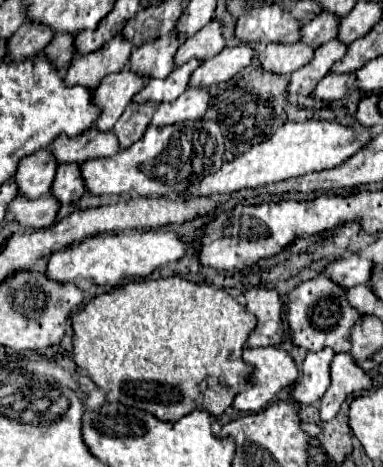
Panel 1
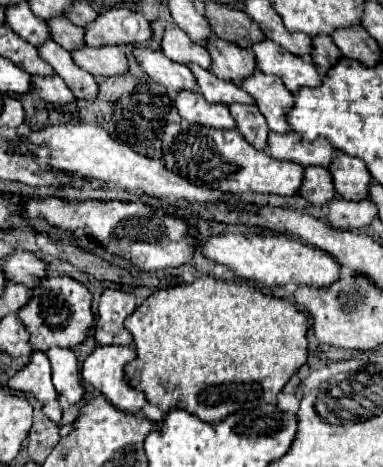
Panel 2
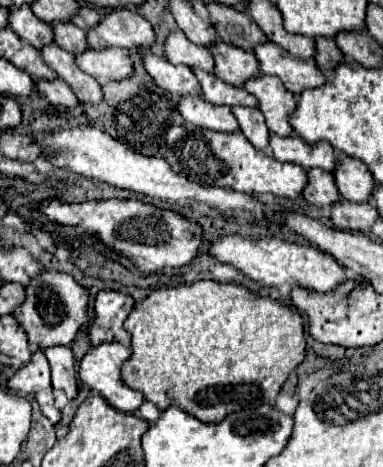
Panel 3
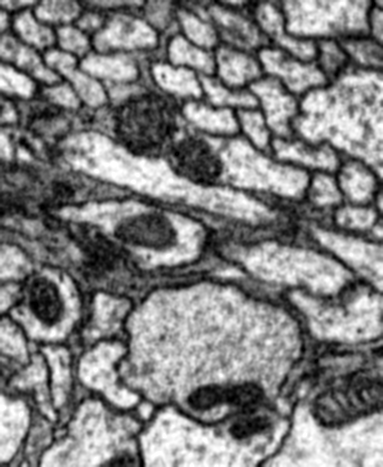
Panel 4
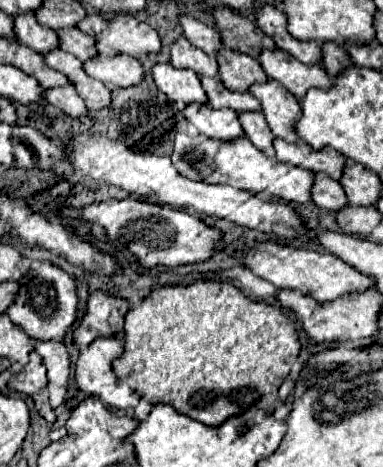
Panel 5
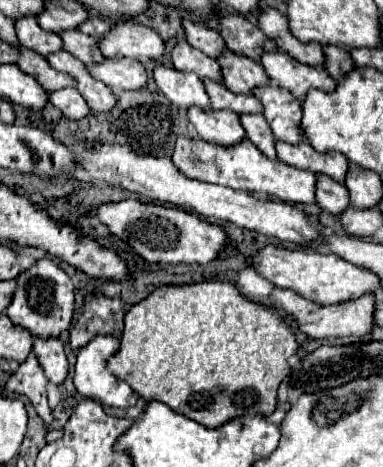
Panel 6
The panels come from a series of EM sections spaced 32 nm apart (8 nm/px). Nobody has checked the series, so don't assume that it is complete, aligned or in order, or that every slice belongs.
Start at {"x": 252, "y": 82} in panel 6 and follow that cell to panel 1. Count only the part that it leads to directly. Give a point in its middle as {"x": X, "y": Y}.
{"x": 156, "y": 60}

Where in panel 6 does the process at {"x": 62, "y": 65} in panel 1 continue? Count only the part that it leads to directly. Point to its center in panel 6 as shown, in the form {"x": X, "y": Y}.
{"x": 338, "y": 63}

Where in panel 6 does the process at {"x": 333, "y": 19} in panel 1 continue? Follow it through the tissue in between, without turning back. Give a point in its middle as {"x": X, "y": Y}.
{"x": 86, "y": 49}

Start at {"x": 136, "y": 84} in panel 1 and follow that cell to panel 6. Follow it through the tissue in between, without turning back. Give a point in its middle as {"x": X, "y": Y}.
{"x": 282, "y": 110}

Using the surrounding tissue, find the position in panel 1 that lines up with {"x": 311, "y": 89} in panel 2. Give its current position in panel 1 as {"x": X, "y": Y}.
{"x": 71, "y": 89}

